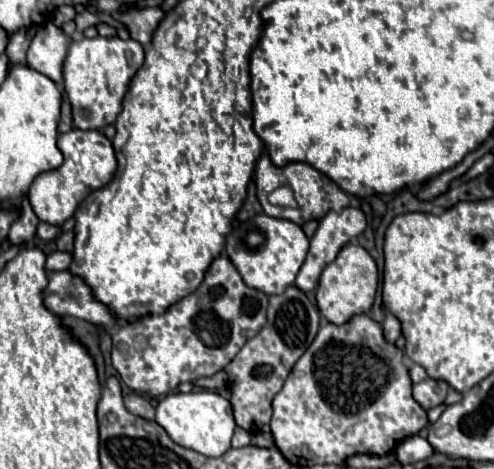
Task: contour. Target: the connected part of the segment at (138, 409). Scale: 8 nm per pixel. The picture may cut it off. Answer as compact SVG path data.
M129 393L129 395L125 397L125 407L127 407L133 415L137 415L137 417L143 417L143 419L153 419L153 417L155 417L155 409L153 409L153 405L149 403L149 399L143 397L143 395L139 395L139 393Z

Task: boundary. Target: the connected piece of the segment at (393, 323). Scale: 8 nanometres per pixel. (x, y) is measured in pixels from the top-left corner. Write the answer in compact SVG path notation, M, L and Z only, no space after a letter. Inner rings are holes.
M387 313L385 321L383 321L383 329L385 329L385 339L395 343L401 335L401 325L399 325L399 319L393 315L393 313Z

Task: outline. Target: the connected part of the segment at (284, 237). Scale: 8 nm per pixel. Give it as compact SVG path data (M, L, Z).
M259 213L249 221L241 223L227 237L227 245L225 245L225 253L231 259L231 263L237 267L243 281L249 287L259 289L267 295L279 295L295 281L307 257L307 251L309 251L309 239L303 233L301 225L295 225L293 221L287 219L267 217L265 213Z

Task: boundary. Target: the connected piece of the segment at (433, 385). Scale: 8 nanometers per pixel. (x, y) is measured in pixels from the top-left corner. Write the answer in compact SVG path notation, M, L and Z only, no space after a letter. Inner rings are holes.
M425 379L417 385L413 385L413 397L425 407L425 409L431 409L439 403L445 401L447 397L447 391L449 391L449 383L443 381L443 379Z

